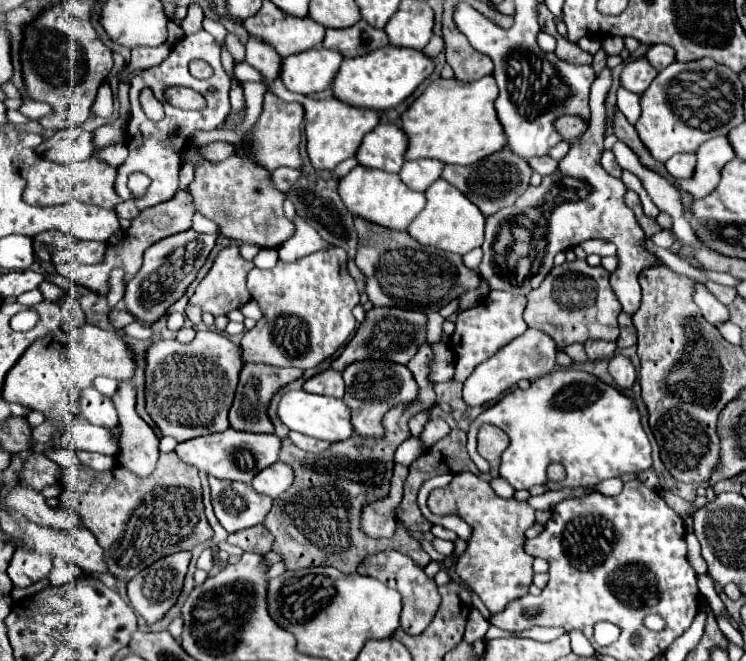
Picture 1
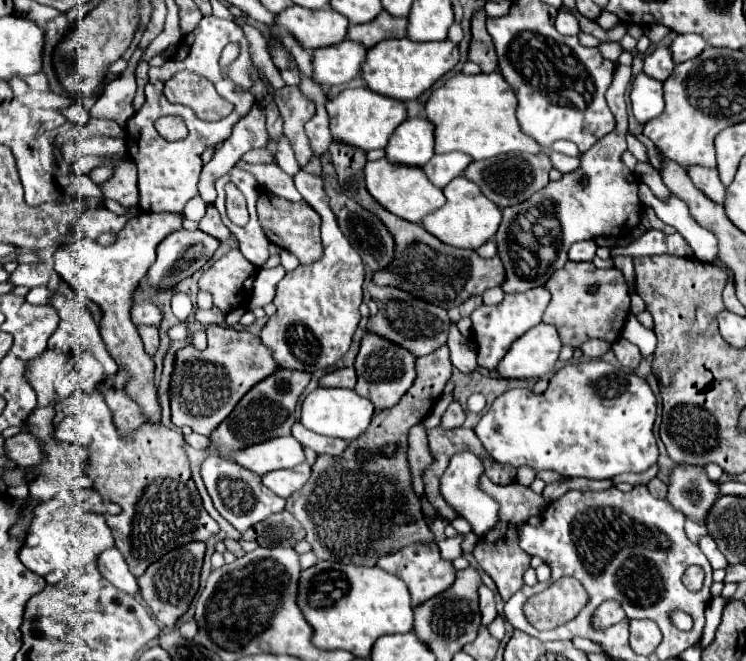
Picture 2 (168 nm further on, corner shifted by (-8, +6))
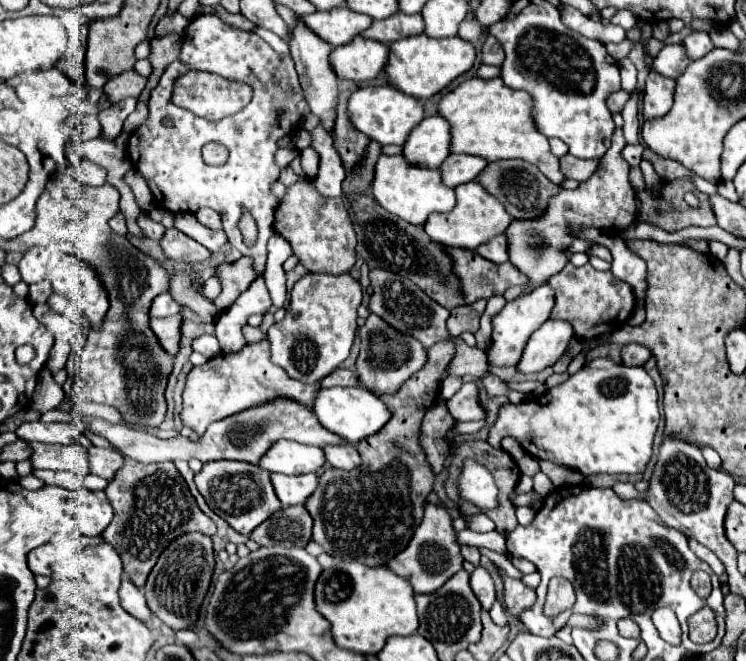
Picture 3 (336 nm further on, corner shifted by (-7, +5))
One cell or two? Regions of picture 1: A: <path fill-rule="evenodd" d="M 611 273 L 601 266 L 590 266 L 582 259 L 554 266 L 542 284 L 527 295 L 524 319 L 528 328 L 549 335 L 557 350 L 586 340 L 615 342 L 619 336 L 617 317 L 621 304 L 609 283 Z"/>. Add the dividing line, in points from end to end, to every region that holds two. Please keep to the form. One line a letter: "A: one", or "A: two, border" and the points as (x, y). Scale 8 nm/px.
A: one

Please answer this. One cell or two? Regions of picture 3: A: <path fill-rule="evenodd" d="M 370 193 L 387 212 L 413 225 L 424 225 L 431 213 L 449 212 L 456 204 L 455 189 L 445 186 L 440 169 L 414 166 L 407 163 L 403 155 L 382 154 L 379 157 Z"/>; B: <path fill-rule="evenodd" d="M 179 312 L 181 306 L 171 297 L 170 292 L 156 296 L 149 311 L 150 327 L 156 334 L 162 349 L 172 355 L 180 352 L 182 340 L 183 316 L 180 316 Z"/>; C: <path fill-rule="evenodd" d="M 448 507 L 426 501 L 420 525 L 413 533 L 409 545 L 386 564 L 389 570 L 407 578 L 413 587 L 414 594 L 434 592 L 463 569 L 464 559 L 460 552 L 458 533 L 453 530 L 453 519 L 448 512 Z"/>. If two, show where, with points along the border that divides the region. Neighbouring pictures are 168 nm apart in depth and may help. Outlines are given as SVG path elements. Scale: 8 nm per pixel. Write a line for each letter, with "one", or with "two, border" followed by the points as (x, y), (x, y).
A: one
B: two, border (178, 315), (164, 316), (150, 317)
C: one

